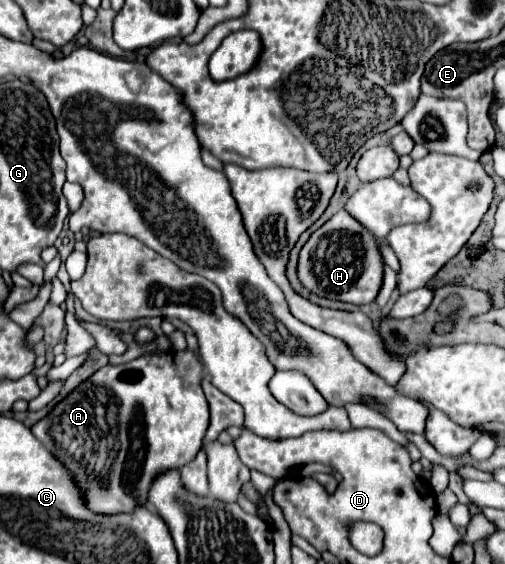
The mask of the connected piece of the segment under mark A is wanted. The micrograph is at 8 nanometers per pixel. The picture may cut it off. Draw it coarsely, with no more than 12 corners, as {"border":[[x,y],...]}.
{"border":[[192,352],[106,364],[32,434],[96,514],[208,428]]}

